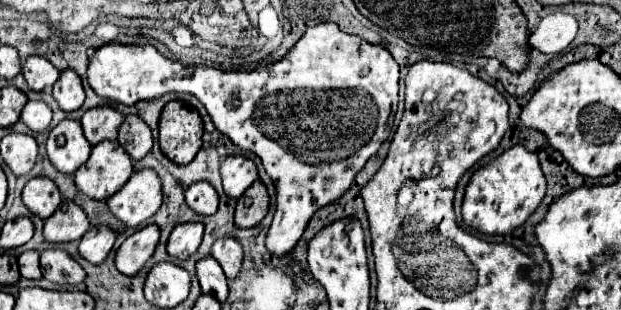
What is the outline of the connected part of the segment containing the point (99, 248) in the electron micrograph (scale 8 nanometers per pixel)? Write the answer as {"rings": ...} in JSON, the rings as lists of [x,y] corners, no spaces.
{"rings":[[[95,226],[81,238],[79,252],[91,264],[101,264],[101,260],[105,260],[105,256],[111,252],[115,238],[117,232],[109,226]]]}

